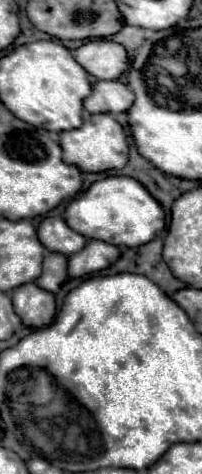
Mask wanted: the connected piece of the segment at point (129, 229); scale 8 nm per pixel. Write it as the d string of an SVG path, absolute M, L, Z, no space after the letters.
M108 176L94 182L78 198L70 200L66 206L66 222L78 234L90 240L136 248L150 242L158 232L166 228L166 214L158 200L154 200L138 180L128 176Z

